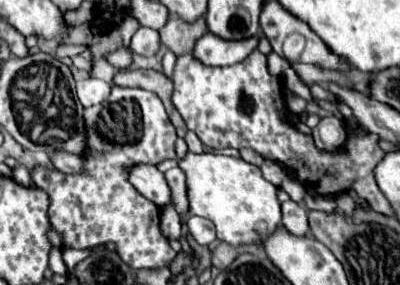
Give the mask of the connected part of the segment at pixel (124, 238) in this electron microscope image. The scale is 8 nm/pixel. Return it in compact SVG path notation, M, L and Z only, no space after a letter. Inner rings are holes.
M112 85L108 105L98 105L84 109L84 127L86 127L86 153L82 157L84 167L80 173L64 175L56 169L46 169L36 165L32 169L32 181L38 189L46 191L50 197L48 217L52 229L60 235L64 247L88 249L100 243L114 243L120 259L132 269L162 269L168 267L176 251L170 247L168 239L160 231L160 207L142 197L130 183L130 171L136 165L158 165L164 159L176 159L174 141L176 131L168 119L168 113L156 93L144 89L122 89Z

